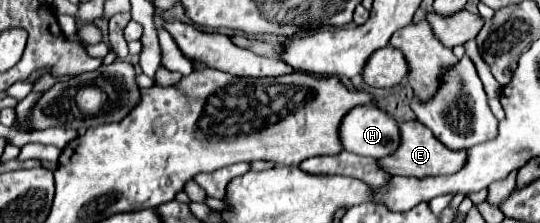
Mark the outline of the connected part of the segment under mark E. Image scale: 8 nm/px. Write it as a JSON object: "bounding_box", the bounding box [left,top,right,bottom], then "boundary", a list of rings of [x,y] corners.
{"bounding_box":[377,120,465,176],"boundary":[[[413,120],[413,122],[399,122],[399,148],[385,156],[379,158],[377,164],[383,172],[387,174],[403,174],[403,176],[445,176],[445,174],[453,174],[455,170],[459,170],[459,166],[463,166],[463,158],[465,152],[453,152],[447,150],[447,146],[443,146],[433,134],[431,130],[427,130],[427,126],[423,126],[421,122]]]}

